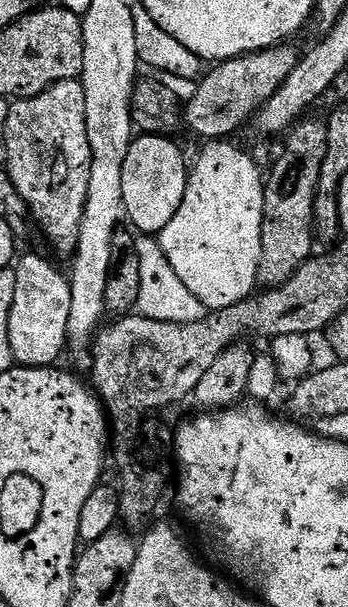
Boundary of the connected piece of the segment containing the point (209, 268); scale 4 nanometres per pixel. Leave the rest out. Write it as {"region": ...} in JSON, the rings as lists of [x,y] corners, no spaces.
{"region":[[[208,140],[203,143],[204,146],[200,150],[200,155],[196,158],[196,163],[192,162],[190,173],[188,176],[188,187],[185,190],[185,199],[182,200],[181,207],[178,212],[174,213],[174,218],[170,220],[166,227],[162,228],[158,235],[158,241],[162,248],[162,252],[166,254],[166,258],[170,262],[170,267],[174,268],[174,272],[178,274],[178,279],[186,284],[186,288],[190,290],[201,301],[203,306],[209,311],[221,310],[222,308],[230,308],[234,304],[244,301],[245,298],[251,298],[258,286],[260,276],[260,261],[262,260],[262,224],[264,223],[264,183],[265,175],[260,174],[260,170],[256,167],[256,162],[244,150],[239,150],[232,140]]]}

